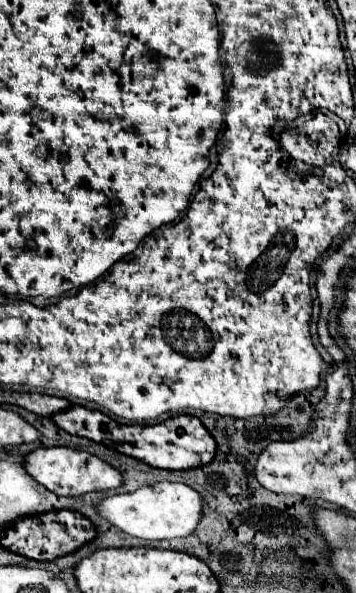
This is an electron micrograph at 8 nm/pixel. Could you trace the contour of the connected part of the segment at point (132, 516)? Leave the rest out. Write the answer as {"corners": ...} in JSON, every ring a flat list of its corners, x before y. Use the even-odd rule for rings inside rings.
{"corners":[[161,481,131,493,105,497,95,505,95,509,103,519,107,519,113,527,121,529,127,535,149,539,149,541,175,539,175,537,191,535,191,531,195,531,201,519,201,495,183,483]]}

